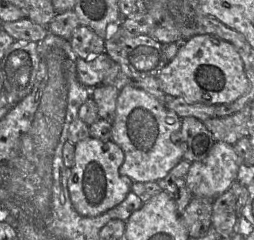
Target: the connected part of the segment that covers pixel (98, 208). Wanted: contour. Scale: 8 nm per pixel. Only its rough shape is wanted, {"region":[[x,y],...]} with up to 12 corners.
{"region":[[89,137],[75,144],[68,192],[96,217],[119,205],[131,179],[122,149]]}

